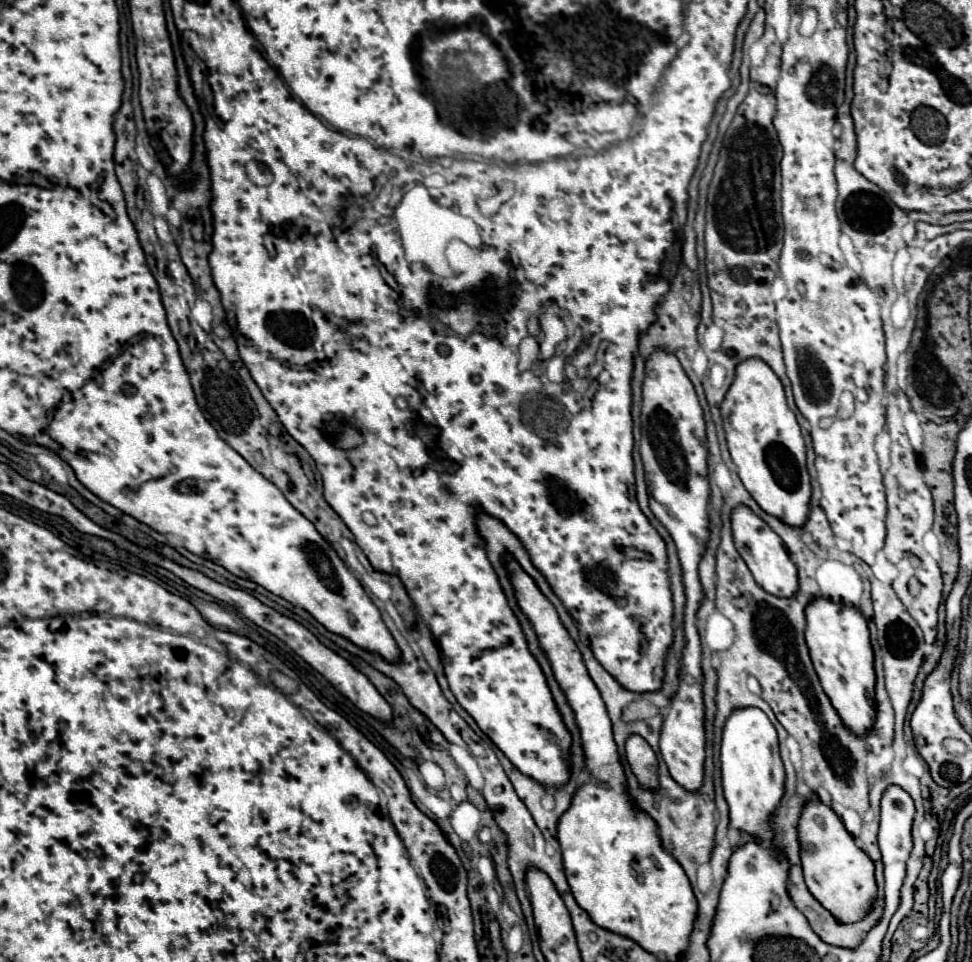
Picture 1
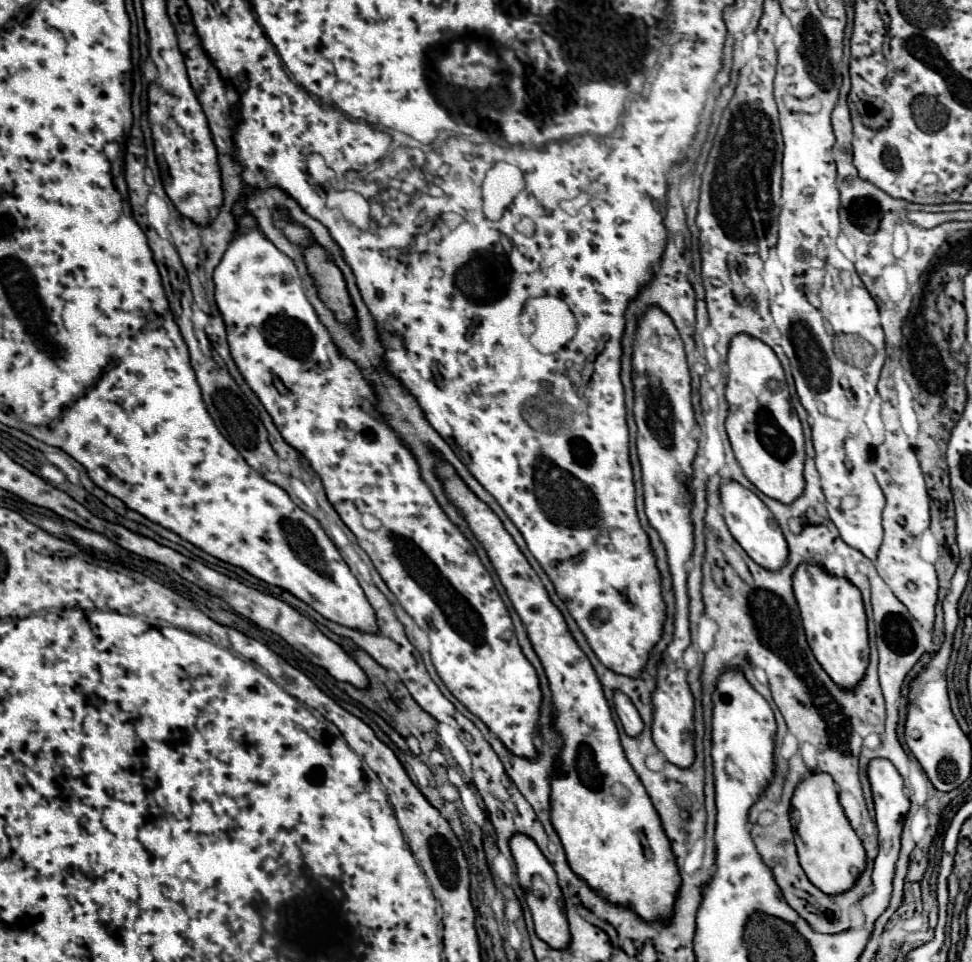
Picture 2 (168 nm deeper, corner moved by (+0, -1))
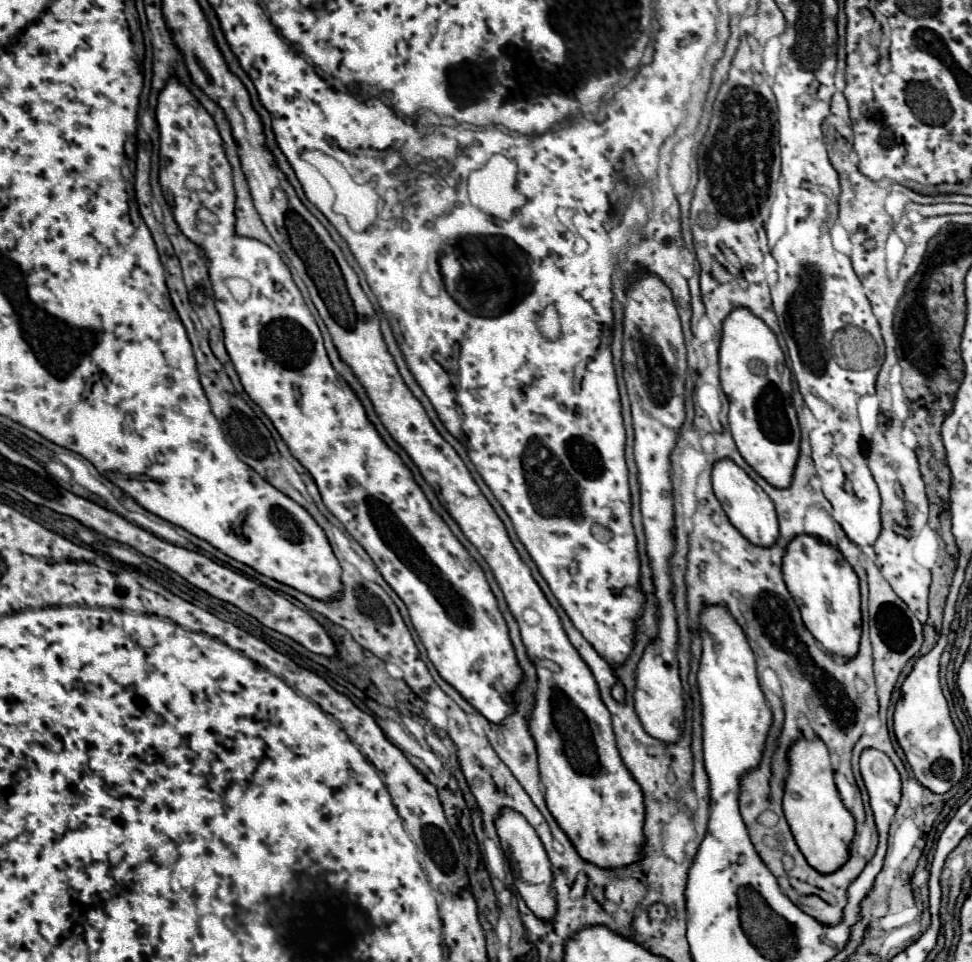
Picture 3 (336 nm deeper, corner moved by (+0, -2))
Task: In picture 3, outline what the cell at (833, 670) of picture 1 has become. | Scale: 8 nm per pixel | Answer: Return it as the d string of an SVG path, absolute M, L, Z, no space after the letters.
M797 536L787 546L783 558L785 584L799 606L807 630L819 640L829 656L851 660L859 654L861 640L861 610L859 610L859 580L843 554L833 546L811 538Z

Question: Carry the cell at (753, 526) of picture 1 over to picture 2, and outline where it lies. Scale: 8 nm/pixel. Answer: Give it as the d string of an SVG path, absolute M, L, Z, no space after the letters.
M725 481L721 483L721 505L723 505L723 517L731 531L731 535L737 539L737 543L747 551L747 555L759 563L765 569L777 571L787 563L787 541L783 533L779 531L779 523L775 523L775 517L771 511L767 511L767 505L749 489L745 489L737 481Z

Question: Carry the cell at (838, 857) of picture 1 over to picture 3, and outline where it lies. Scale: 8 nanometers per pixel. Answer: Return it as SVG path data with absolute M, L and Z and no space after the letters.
M801 738L789 750L789 776L785 782L783 812L795 836L795 842L819 874L833 874L849 860L849 846L855 838L855 820L843 806L837 786L833 782L833 768L825 744L815 738L813 742Z

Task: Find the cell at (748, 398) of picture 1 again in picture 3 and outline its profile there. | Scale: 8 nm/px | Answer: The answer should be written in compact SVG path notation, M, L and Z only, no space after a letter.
M745 308L733 310L723 322L719 368L721 386L729 398L729 426L737 450L741 452L745 462L773 488L789 488L799 458L799 424L791 402L791 372L785 366L785 356L777 344L775 334L767 328L767 324L763 324L763 320L759 320Z

